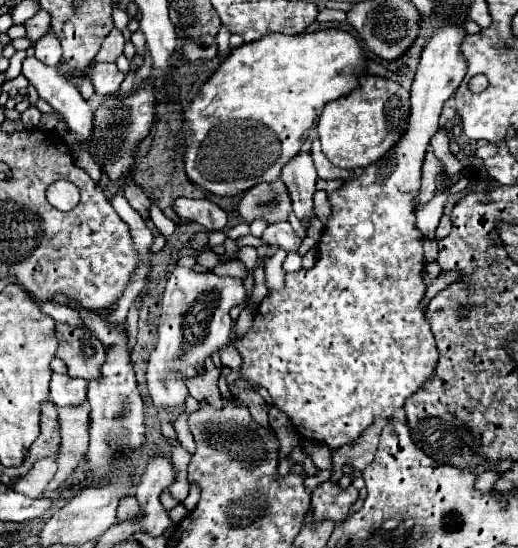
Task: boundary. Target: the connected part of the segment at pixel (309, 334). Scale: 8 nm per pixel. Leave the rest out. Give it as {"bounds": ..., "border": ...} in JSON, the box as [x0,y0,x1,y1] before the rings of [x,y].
{"bounds":[235,21,467,449],"border":[[[447,21],[445,25],[441,25],[439,29],[435,29],[431,41],[427,43],[427,47],[423,49],[411,91],[409,91],[409,101],[411,101],[411,111],[409,111],[409,121],[407,121],[407,131],[401,135],[401,139],[395,143],[395,147],[383,155],[379,161],[367,165],[361,175],[353,181],[343,183],[337,191],[329,193],[327,199],[331,203],[331,215],[323,227],[323,235],[319,239],[319,257],[317,263],[311,269],[299,269],[295,273],[285,273],[285,287],[281,291],[269,291],[267,297],[259,303],[257,315],[253,319],[253,325],[249,327],[249,331],[237,339],[235,349],[241,355],[241,373],[249,379],[259,383],[261,387],[265,387],[269,391],[269,395],[275,399],[275,407],[281,409],[283,413],[289,415],[289,419],[293,421],[293,425],[297,427],[297,431],[301,433],[301,437],[305,439],[315,439],[319,443],[329,445],[331,449],[343,447],[347,443],[353,443],[377,417],[383,419],[391,419],[395,409],[403,407],[405,401],[433,375],[435,367],[437,367],[437,359],[439,359],[439,351],[435,345],[435,337],[431,331],[429,321],[425,319],[425,311],[427,307],[421,305],[423,297],[425,297],[425,283],[423,283],[423,275],[425,275],[425,255],[423,255],[423,233],[417,229],[415,223],[415,205],[413,205],[413,197],[417,195],[419,187],[421,187],[421,167],[425,161],[425,153],[429,147],[429,139],[433,137],[433,133],[439,129],[439,115],[443,109],[443,103],[453,97],[455,89],[459,87],[459,83],[463,81],[465,73],[467,73],[467,63],[463,61],[463,55],[459,53],[459,45],[461,39],[465,37],[465,29],[457,23],[457,21]]]}

